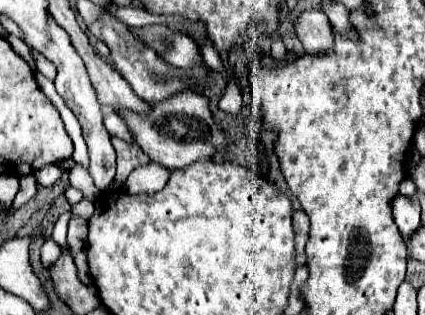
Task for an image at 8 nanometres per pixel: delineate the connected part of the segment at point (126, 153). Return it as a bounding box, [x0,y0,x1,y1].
[113,135,149,185]

